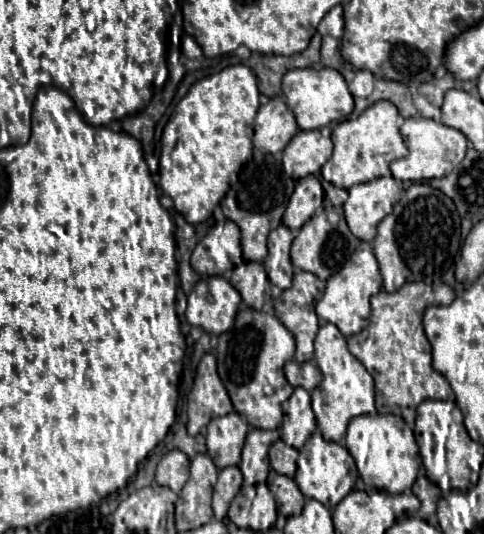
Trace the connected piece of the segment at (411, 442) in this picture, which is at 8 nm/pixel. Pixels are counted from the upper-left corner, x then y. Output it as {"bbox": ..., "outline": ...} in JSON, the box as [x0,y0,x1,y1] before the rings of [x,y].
{"bbox":[346,413,422,493],"outline":[[[376,413],[376,415],[354,417],[354,421],[350,421],[346,431],[346,449],[350,449],[350,455],[356,461],[362,481],[370,487],[388,493],[402,493],[410,489],[422,465],[414,431],[400,417],[396,419],[394,415]]]}

